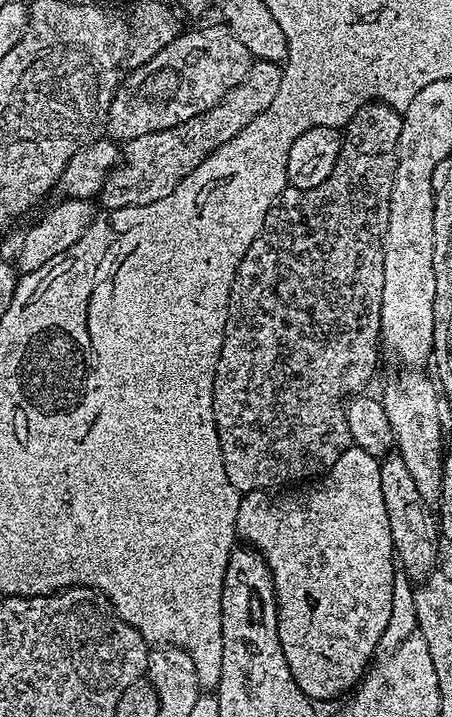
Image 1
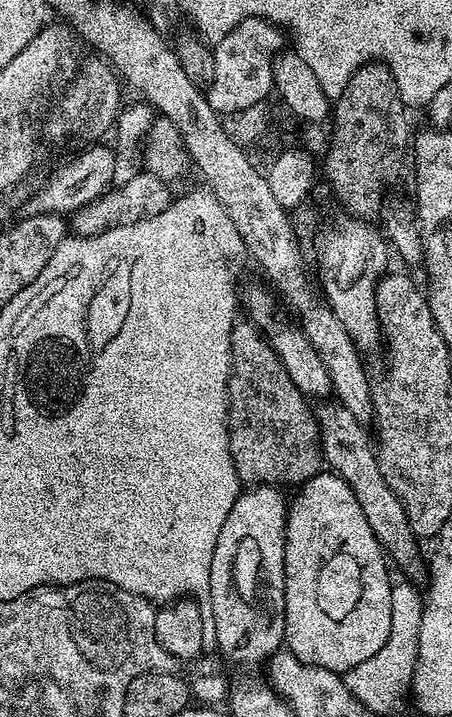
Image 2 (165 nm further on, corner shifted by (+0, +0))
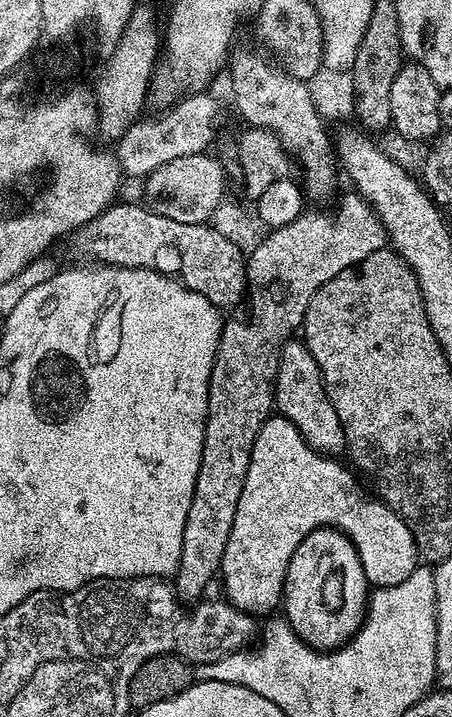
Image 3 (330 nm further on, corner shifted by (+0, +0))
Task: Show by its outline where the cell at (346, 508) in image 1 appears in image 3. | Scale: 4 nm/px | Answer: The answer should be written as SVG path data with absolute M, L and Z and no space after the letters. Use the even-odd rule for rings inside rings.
M325 526L311 532L298 546L298 550L294 550L290 566L284 575L282 612L302 643L317 650L335 650L348 643L364 623L369 595L370 585L364 576L356 547L343 532L335 527Z

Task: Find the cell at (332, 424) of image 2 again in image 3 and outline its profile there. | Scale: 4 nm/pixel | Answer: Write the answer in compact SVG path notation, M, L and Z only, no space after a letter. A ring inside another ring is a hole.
M288 342L283 345L274 381L274 408L299 430L301 438L315 452L336 458L345 451L344 431L338 422L338 414L326 394L318 366L303 343Z

